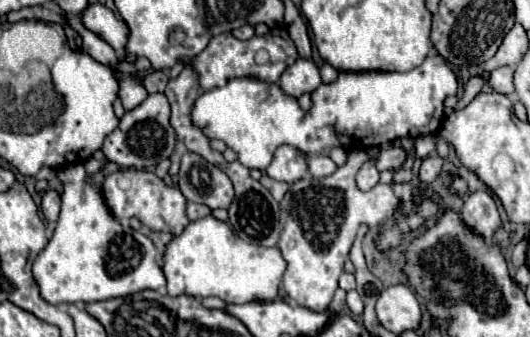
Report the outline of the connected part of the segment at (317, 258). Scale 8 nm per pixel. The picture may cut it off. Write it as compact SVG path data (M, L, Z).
M351 151L347 155L347 163L333 175L323 179L303 177L301 181L293 183L283 197L283 231L277 245L287 261L283 289L299 307L327 311L337 289L337 279L343 273L343 263L357 237L359 225L367 223L369 227L375 227L391 219L399 209L399 199L395 197L391 185L379 183L365 193L355 185L355 173L365 163L365 159L365 151Z

